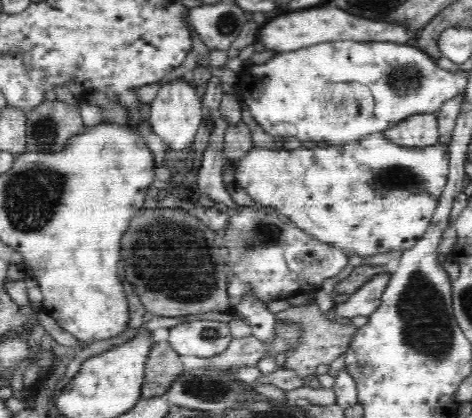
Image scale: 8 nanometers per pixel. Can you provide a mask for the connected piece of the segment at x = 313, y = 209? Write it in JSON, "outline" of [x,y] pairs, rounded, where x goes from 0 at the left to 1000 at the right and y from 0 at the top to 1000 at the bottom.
{"outline":[[[814,318],[782,321],[771,330],[752,335],[750,340],[735,340],[727,347],[680,344],[667,354],[633,352],[625,359],[606,359],[593,349],[587,359],[534,349],[519,368],[519,376],[500,397],[496,438],[513,447],[513,455],[521,455],[521,464],[528,464],[538,483],[566,490],[581,500],[583,507],[610,517],[619,533],[633,548],[653,557],[653,562],[661,562],[689,584],[712,589],[733,605],[737,615],[744,612],[744,608],[754,608],[780,622],[780,615],[797,610],[799,605],[820,605],[826,598],[847,598],[852,603],[856,603],[856,598],[869,598],[869,593],[877,591],[879,581],[894,569],[898,555],[907,550],[917,524],[919,505],[928,493],[930,474],[936,469],[947,438],[951,409],[951,368],[947,359],[949,352],[932,342],[907,352],[869,354],[862,349],[847,349],[843,342],[835,344],[826,333],[820,333]]]}

